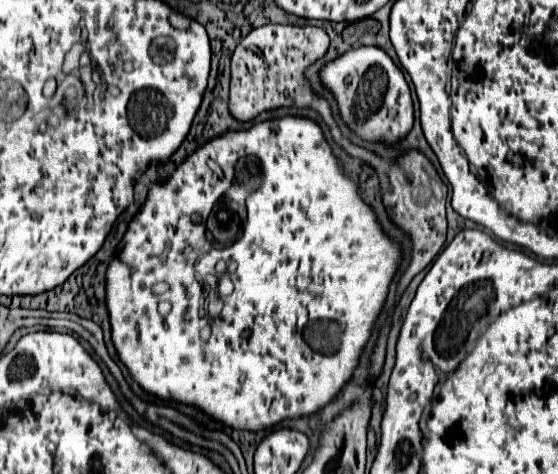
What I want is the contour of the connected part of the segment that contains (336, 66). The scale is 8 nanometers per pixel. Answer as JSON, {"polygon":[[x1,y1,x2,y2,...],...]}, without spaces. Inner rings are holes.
{"polygon":[[362,46,348,50,322,70,322,80,338,100,344,122,364,140,398,142,414,124,414,108,410,86,402,70,378,46]]}

